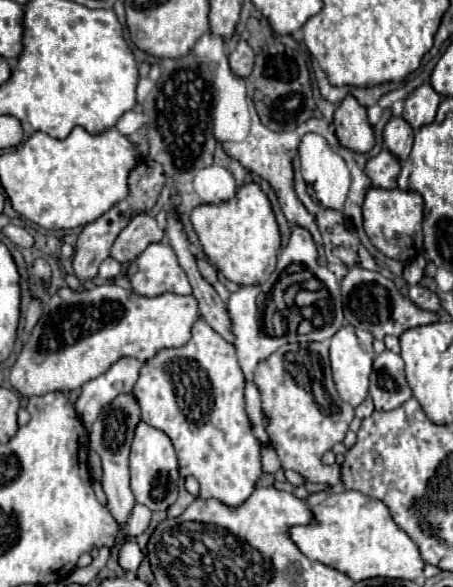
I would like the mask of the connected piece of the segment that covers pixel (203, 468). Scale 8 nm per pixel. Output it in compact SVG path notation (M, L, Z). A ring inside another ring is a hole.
M198 317L198 321L192 325L192 339L184 347L160 349L154 357L142 363L132 395L140 405L142 421L156 429L162 429L172 439L178 453L178 461L182 465L180 495L176 503L168 509L170 519L180 515L180 511L184 511L194 499L194 495L190 495L184 487L184 479L190 475L198 479L202 499L216 497L232 507L248 499L248 495L254 491L256 479L262 475L262 465L260 443L252 435L252 427L244 411L244 375L240 371L240 365L236 363L236 353L232 351L232 345L220 335L216 335L216 331L212 331L212 327L208 327L202 317Z

